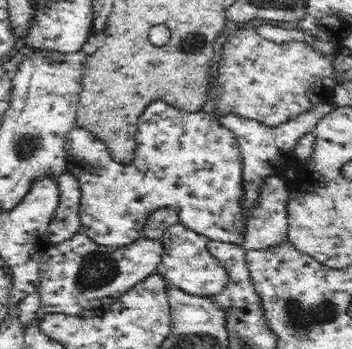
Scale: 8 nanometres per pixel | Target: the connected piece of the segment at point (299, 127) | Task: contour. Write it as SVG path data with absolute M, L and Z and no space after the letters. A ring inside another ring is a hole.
M331 100L326 103L316 104L310 110L300 113L298 117L291 118L283 122L283 124L274 127L265 126L256 120L241 118L234 113L229 113L218 118L222 126L234 133L241 148L241 161L243 164L242 186L244 189L241 205L245 210L246 223L247 215L252 212L252 206L254 206L256 200L258 200L258 194L260 194L260 190L262 190L262 184L264 184L266 176L276 174L276 168L284 168L286 162L288 162L286 156L293 154L296 142L305 134L313 133L318 125L318 120L320 120L324 114L332 112L335 107L336 104Z

